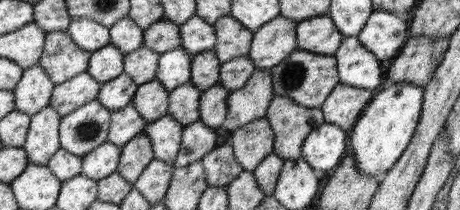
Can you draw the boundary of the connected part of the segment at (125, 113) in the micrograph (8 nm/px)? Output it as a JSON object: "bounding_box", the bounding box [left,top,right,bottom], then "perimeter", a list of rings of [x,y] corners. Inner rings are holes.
{"bounding_box":[107,102,146,147],"perimeter":[[[131,102],[127,106],[111,112],[107,140],[115,146],[122,147],[143,131],[146,123]]]}

